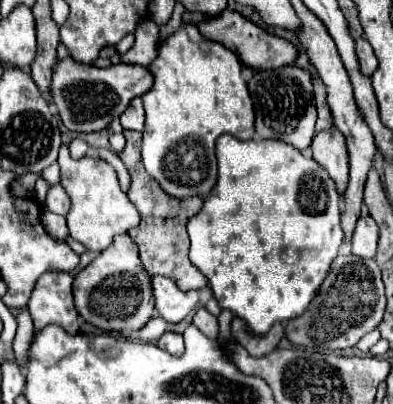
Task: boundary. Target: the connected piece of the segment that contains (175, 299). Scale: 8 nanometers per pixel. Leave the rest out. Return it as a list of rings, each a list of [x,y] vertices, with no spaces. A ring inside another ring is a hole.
[[[151,276],[151,290],[155,296],[155,310],[167,322],[181,322],[199,302],[201,290],[183,292],[173,280],[163,276]]]

